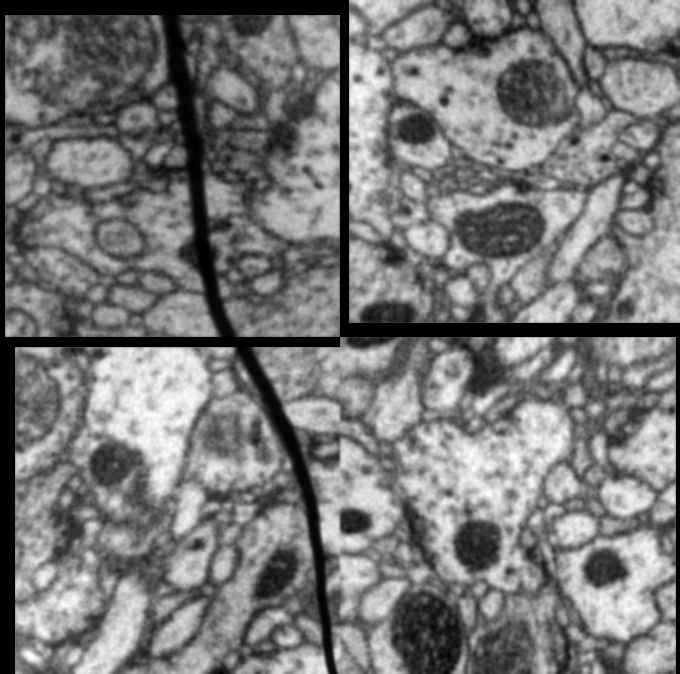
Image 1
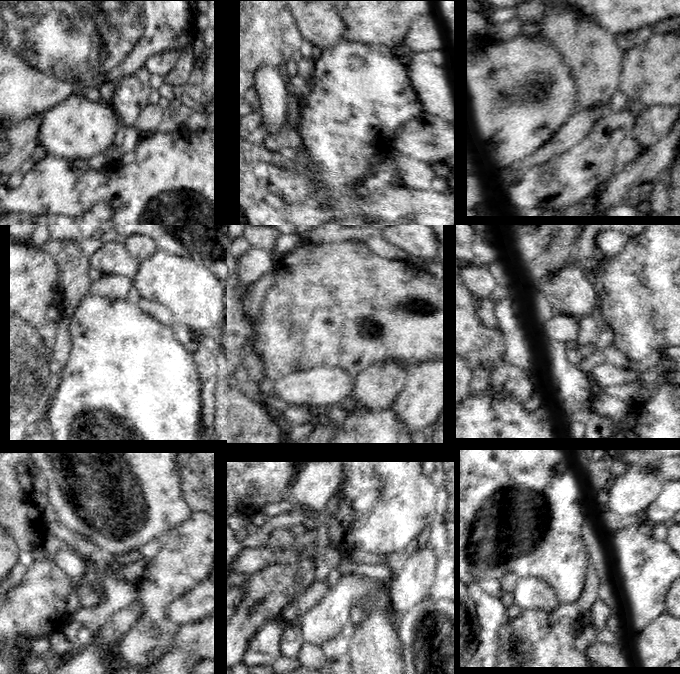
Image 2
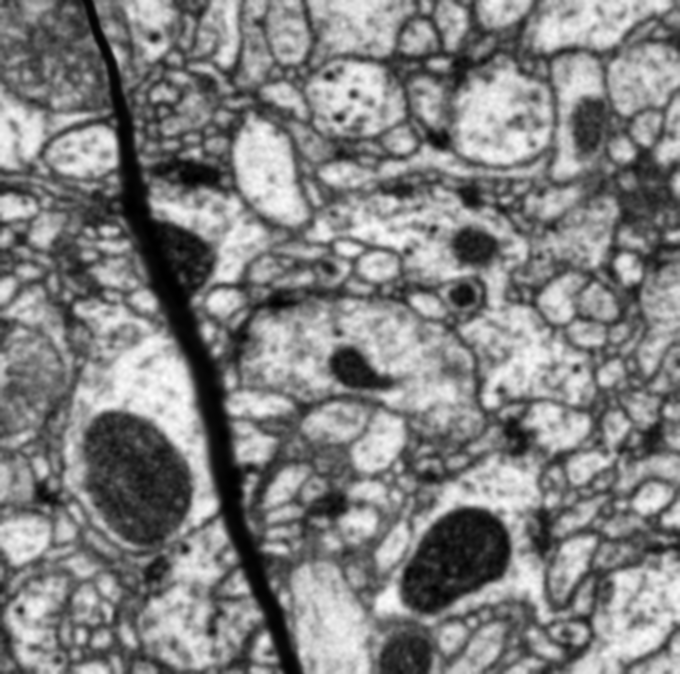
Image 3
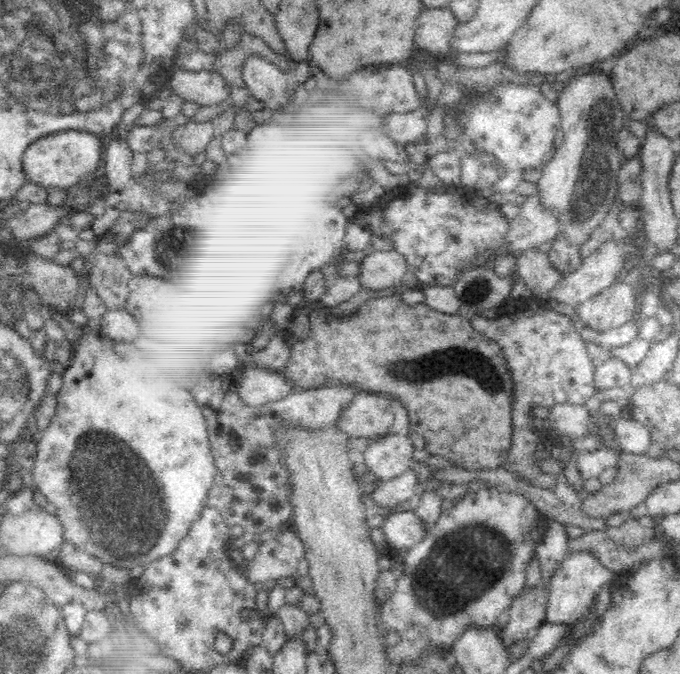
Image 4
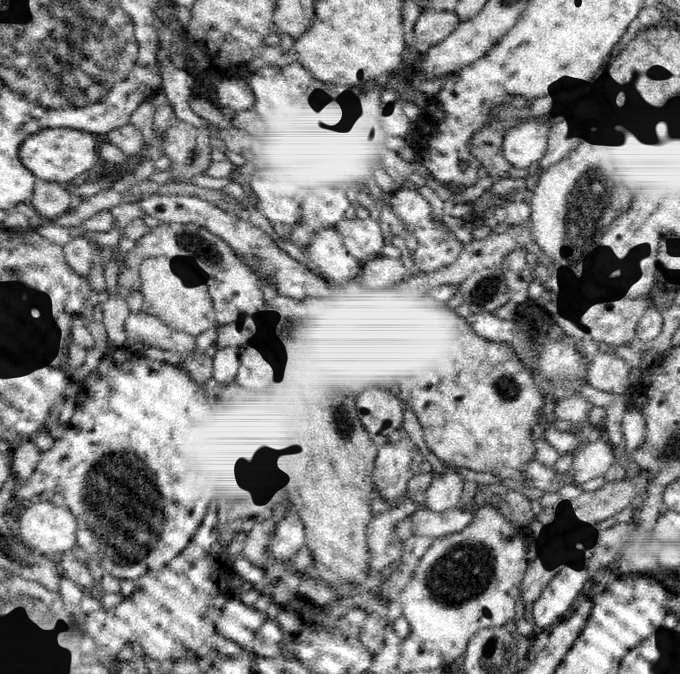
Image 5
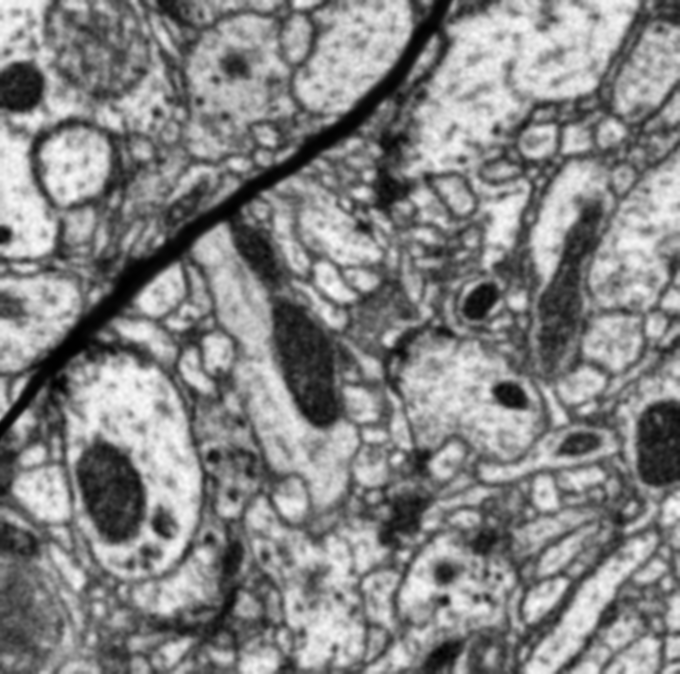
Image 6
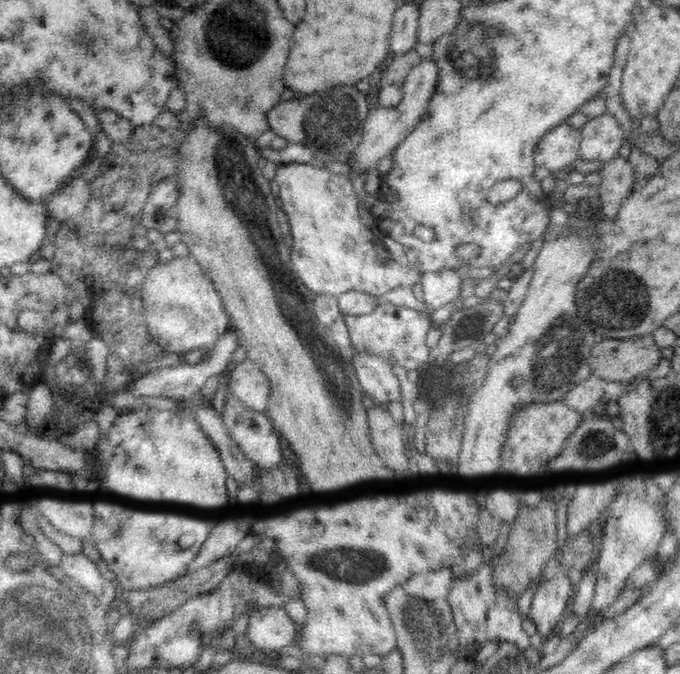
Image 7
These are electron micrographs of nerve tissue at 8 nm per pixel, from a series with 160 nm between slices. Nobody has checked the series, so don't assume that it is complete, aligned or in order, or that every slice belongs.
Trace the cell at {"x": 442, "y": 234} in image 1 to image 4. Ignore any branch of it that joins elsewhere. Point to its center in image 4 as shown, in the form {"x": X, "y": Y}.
{"x": 385, "y": 269}

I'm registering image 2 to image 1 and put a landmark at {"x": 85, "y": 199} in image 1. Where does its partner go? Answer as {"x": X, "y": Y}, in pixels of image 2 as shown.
{"x": 77, "y": 163}

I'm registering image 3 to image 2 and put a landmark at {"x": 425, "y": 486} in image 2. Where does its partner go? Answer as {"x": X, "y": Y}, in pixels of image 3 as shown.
{"x": 379, "y": 490}

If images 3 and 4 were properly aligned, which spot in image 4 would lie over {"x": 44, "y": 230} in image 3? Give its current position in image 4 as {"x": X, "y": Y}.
{"x": 13, "y": 238}

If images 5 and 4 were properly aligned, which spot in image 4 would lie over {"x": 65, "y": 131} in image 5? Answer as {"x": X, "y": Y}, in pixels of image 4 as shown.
{"x": 68, "y": 131}

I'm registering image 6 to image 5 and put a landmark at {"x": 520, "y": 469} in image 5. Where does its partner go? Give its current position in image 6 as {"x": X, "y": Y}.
{"x": 505, "y": 468}

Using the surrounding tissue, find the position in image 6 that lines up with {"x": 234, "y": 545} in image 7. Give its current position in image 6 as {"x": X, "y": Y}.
{"x": 226, "y": 569}

